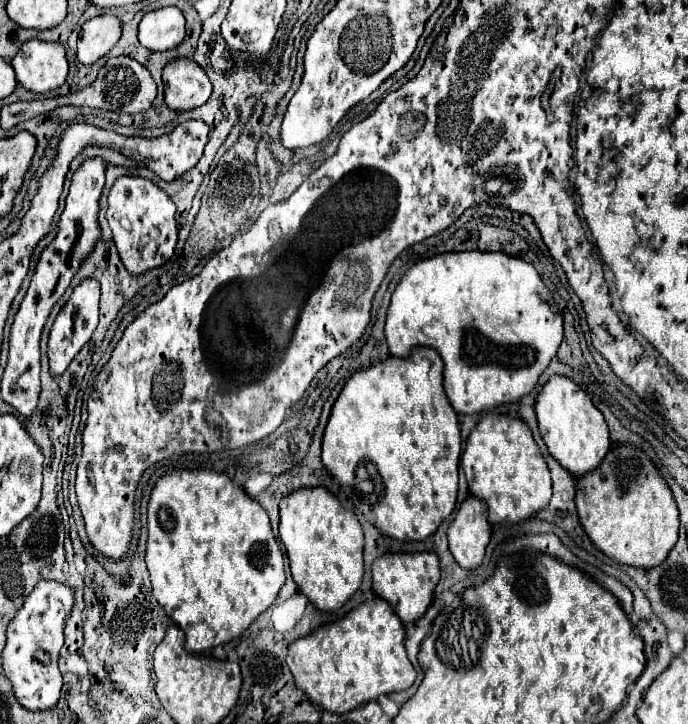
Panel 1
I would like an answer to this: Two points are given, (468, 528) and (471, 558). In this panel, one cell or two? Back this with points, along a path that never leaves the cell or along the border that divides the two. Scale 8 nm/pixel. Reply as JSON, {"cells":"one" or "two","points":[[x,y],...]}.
{"cells":"one","points":[[472,543]]}

